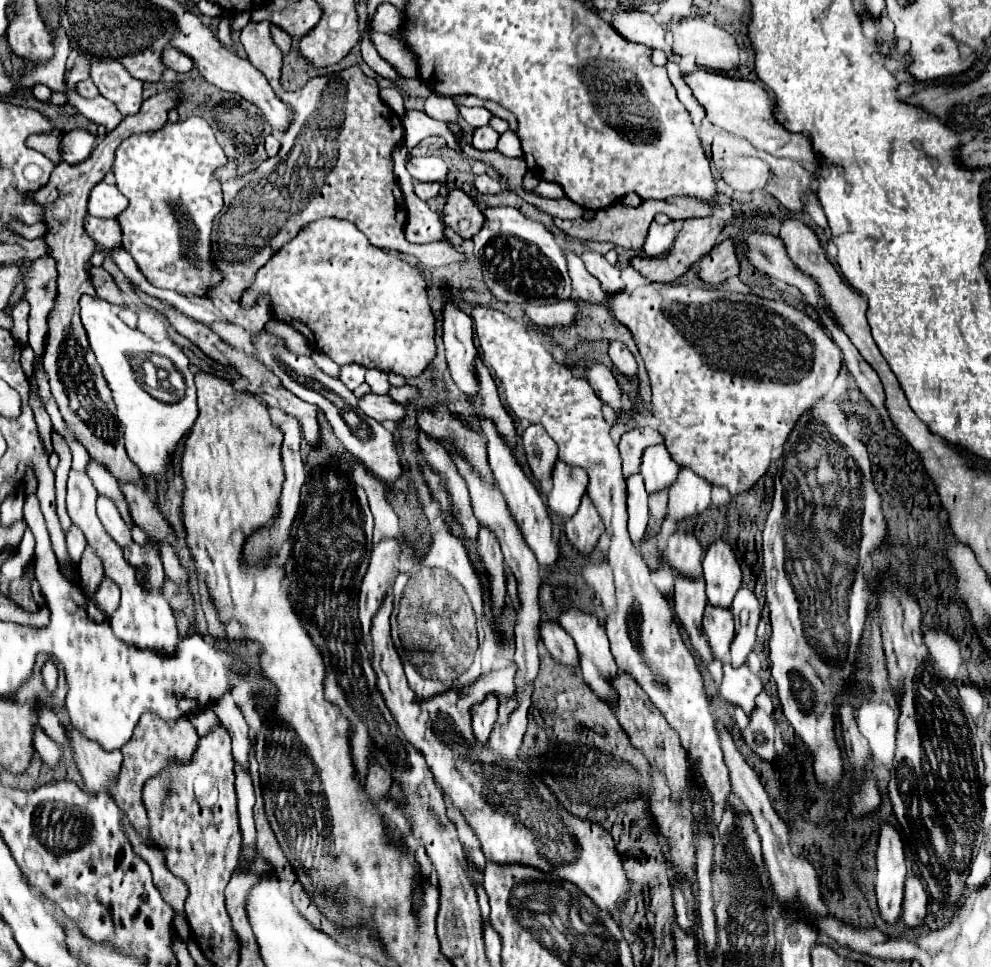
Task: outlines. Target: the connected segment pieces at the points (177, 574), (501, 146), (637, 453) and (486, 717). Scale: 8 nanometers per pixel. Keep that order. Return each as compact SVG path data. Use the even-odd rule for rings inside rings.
M159 540L159 542L157 542L157 548L159 548L161 560L163 560L165 574L167 574L173 582L179 582L181 586L187 586L187 572L181 568L179 558L177 558L173 546L167 544L167 542L163 542L163 540Z
M505 132L501 138L499 138L499 144L497 144L497 150L509 158L521 158L523 152L521 152L521 144L519 144L519 138L515 136L515 132Z
M649 426L629 430L621 436L619 452L621 452L621 458L623 458L623 476L625 478L639 472L643 450L653 446L653 444L663 444L663 436Z
M489 694L481 704L475 704L471 708L471 728L477 744L487 744L493 724L497 720L497 708L499 708L499 698L493 694Z

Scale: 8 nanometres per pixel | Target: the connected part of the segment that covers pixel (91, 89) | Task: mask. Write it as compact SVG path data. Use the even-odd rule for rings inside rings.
M92 81L79 82L76 90L79 95L85 98L94 98L99 95L98 88L92 83Z

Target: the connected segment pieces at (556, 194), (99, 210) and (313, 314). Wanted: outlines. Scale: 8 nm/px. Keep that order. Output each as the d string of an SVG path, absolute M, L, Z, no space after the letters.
M539 182L539 186L535 188L535 194L537 196L545 196L545 198L553 198L553 200L559 200L559 198L565 198L565 192L563 188L559 188L559 184L551 184L551 182Z
M99 182L89 196L89 214L97 218L117 218L127 208L127 198L111 184Z
M325 218L305 226L291 244L285 244L257 272L253 288L241 300L243 308L251 308L259 294L271 296L271 312L277 320L291 324L313 348L325 352L337 364L355 362L365 368L413 378L423 374L435 358L435 318L429 308L423 276L415 266L371 246L363 232L347 220Z

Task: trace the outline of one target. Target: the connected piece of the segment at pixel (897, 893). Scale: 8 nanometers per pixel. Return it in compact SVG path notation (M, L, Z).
M883 824L877 846L875 894L881 918L887 924L897 924L901 918L905 874L907 874L907 856L903 838L891 824Z

